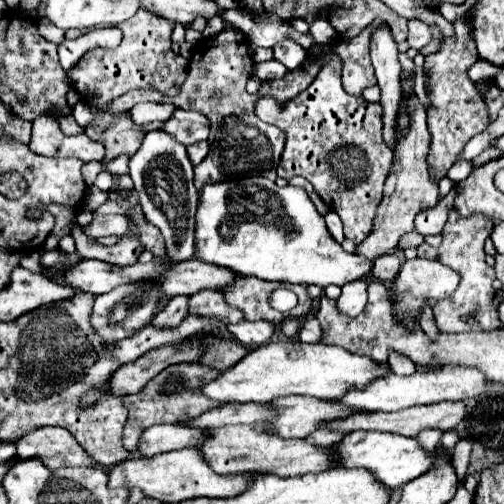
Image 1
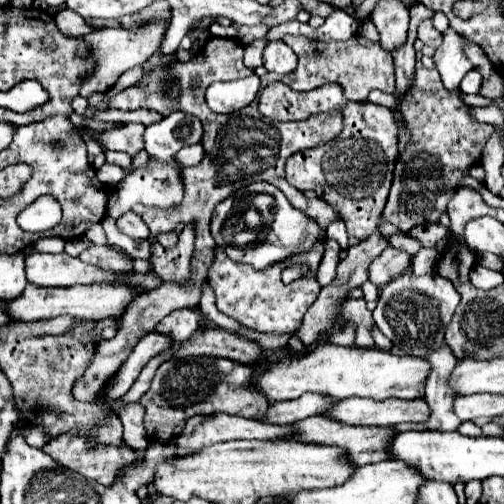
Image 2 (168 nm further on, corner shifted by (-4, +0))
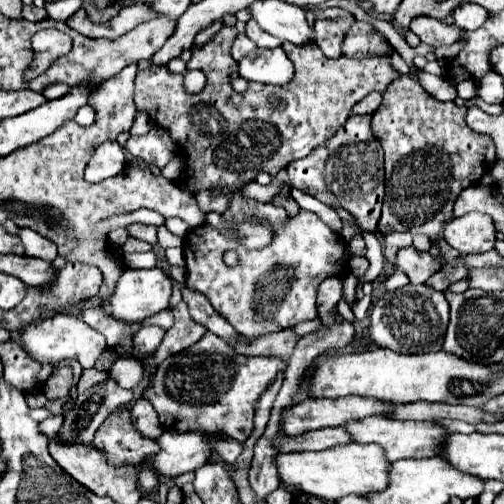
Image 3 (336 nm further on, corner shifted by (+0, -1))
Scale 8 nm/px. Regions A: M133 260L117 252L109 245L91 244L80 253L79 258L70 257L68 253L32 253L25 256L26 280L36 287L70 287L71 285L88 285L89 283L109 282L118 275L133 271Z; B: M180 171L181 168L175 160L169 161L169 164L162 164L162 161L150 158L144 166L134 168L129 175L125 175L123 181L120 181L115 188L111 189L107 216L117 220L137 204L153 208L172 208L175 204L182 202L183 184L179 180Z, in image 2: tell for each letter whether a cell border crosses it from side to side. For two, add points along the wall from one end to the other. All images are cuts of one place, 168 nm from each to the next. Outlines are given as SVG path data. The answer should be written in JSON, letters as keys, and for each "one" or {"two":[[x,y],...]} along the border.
{"A":{"two":[[79,258],[104,271],[111,271],[117,275]]},"B":"one"}

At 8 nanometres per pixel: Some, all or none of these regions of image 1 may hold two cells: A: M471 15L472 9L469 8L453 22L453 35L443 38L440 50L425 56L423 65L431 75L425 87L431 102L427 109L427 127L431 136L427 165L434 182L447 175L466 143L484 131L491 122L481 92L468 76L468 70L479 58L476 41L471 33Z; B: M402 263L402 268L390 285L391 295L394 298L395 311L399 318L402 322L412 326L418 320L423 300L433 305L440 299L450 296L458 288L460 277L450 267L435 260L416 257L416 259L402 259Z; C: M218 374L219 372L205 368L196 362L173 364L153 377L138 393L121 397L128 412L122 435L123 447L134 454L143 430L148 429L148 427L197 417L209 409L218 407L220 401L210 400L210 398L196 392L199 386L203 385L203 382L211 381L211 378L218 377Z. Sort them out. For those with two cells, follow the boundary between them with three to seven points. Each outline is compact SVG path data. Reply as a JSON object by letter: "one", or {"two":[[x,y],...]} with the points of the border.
{"A":"one","B":"one","C":"one"}

